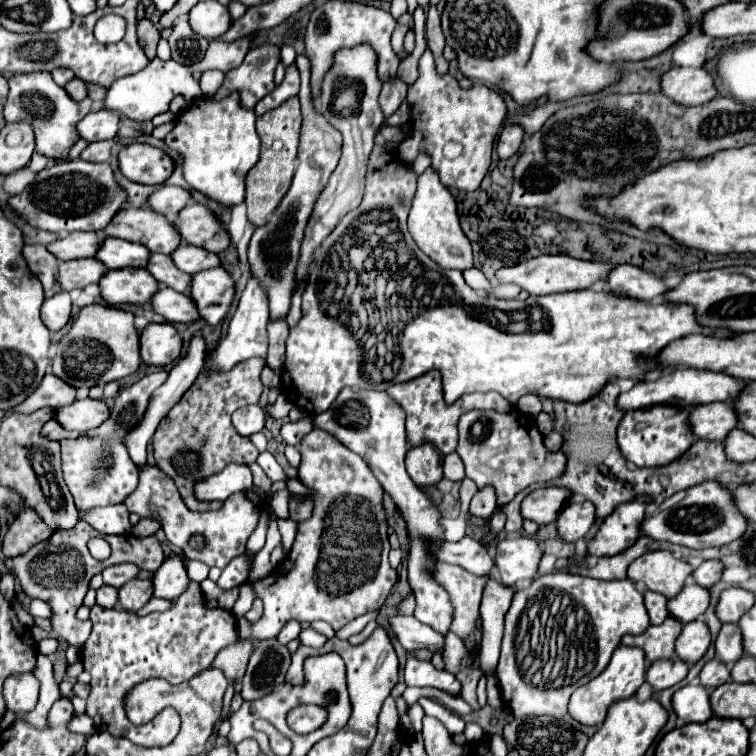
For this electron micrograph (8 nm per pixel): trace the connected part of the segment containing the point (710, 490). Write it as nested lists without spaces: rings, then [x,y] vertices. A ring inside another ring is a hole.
[[[717,482],[697,484],[695,488],[687,488],[671,496],[671,500],[663,502],[663,512],[647,514],[641,522],[641,534],[651,536],[653,540],[665,540],[673,544],[681,544],[687,548],[709,548],[723,546],[731,540],[737,540],[747,528],[747,520],[737,512],[731,494],[725,486]]]

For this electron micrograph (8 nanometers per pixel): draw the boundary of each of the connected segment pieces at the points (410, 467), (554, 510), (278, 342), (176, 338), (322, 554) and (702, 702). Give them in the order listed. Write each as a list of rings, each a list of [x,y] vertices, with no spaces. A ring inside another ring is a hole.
[[[421,444],[417,448],[411,448],[407,452],[405,464],[407,464],[407,474],[421,488],[433,486],[443,478],[441,454],[433,444]]]
[[[539,488],[533,490],[521,504],[523,520],[533,520],[539,526],[551,524],[557,520],[563,502],[569,498],[565,488]]]
[[[275,320],[275,322],[269,322],[267,330],[269,330],[269,350],[267,350],[265,362],[271,370],[279,370],[283,366],[285,340],[287,340],[289,328],[285,320]]]
[[[147,324],[141,332],[141,358],[145,364],[165,368],[173,364],[183,348],[183,340],[169,324]]]
[[[313,428],[303,442],[299,444],[301,450],[301,466],[299,466],[299,480],[309,488],[309,498],[315,500],[315,512],[311,518],[297,522],[297,536],[295,542],[283,558],[283,562],[273,570],[273,576],[257,580],[253,584],[255,598],[263,602],[263,616],[259,622],[249,624],[247,620],[237,622],[237,632],[241,638],[275,638],[281,626],[287,620],[299,622],[315,622],[323,620],[333,626],[333,630],[341,630],[347,622],[355,620],[357,616],[377,610],[385,604],[391,588],[395,584],[397,572],[389,566],[389,538],[387,538],[387,520],[383,510],[383,488],[375,480],[373,472],[359,458],[355,452],[347,450],[341,442],[337,442],[331,434]]]
[[[687,684],[677,690],[671,698],[671,708],[683,724],[707,722],[713,716],[709,706],[709,690],[701,684]]]

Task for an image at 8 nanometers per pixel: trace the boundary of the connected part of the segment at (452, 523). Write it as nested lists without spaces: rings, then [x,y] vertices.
[[[461,514],[457,520],[451,520],[451,518],[441,518],[439,520],[441,528],[443,528],[443,534],[447,540],[455,542],[455,540],[461,540],[465,536],[465,516]]]

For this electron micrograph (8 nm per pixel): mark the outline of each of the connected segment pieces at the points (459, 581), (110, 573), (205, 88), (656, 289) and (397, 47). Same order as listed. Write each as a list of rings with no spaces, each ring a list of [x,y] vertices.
[[[435,564],[435,580],[447,588],[455,616],[451,620],[451,632],[455,632],[463,642],[473,634],[479,618],[479,602],[485,584],[491,576],[475,576],[465,568],[453,564]]]
[[[113,564],[113,566],[109,566],[109,568],[103,570],[103,580],[109,586],[121,588],[129,580],[133,580],[139,574],[139,570],[141,568],[135,568],[133,564]]]
[[[207,70],[207,72],[203,72],[201,78],[199,78],[201,92],[205,96],[213,96],[219,90],[219,86],[223,84],[223,78],[225,78],[225,74],[219,72],[219,70]]]
[[[621,264],[615,266],[607,278],[605,278],[605,290],[617,296],[625,296],[625,298],[635,298],[641,302],[649,302],[649,300],[659,300],[659,296],[663,296],[667,292],[663,280],[655,274],[649,274],[637,266],[631,264]]]
[[[396,26],[391,37],[391,46],[400,61],[410,56],[410,54],[405,52],[403,46],[404,37],[407,34],[407,30],[409,30],[409,26]]]

